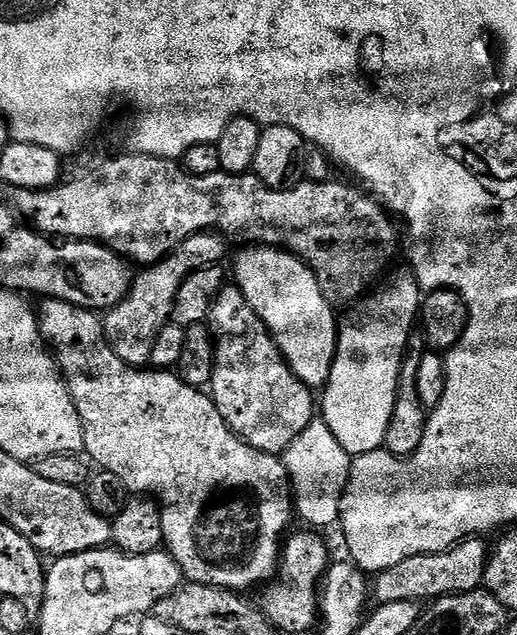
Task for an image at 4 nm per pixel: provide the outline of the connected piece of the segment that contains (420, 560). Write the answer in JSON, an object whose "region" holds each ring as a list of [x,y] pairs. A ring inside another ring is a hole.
{"region":[[[473,537],[457,543],[449,551],[406,557],[406,561],[394,565],[394,569],[386,569],[375,576],[370,587],[375,602],[414,601],[423,604],[425,601],[440,599],[443,595],[481,590],[490,554],[489,544],[484,542],[483,538]]]}

